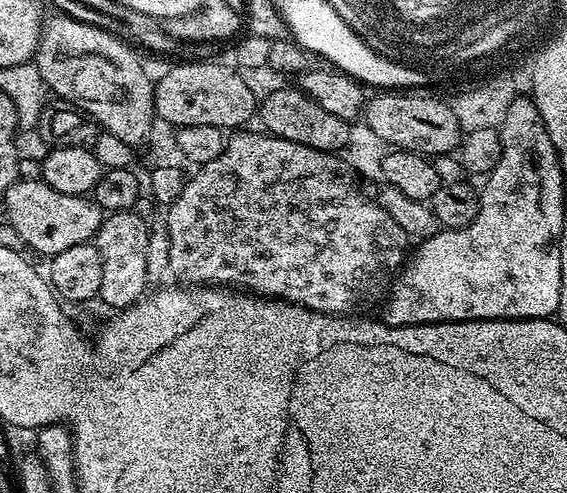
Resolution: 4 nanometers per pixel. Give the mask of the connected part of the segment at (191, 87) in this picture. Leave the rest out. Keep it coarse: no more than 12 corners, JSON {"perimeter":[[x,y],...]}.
{"perimeter":[[175,63],[153,85],[159,121],[238,130],[256,112],[241,71]]}

